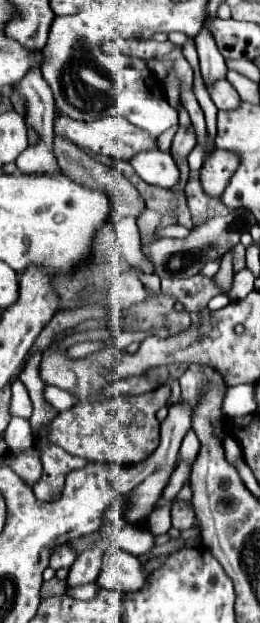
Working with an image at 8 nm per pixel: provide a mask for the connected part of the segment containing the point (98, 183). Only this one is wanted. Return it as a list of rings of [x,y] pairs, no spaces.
[[[54,136],[54,156],[58,160],[58,166],[78,184],[84,184],[84,186],[90,186],[94,190],[106,190],[114,202],[114,218],[122,218],[122,216],[130,216],[130,218],[138,218],[144,208],[146,208],[146,202],[144,198],[140,196],[140,192],[122,176],[122,172],[118,172],[116,168],[110,168],[110,166],[104,166],[100,162],[96,162],[94,158],[90,158],[82,148],[78,148],[74,142],[70,140],[64,140],[62,136]]]

